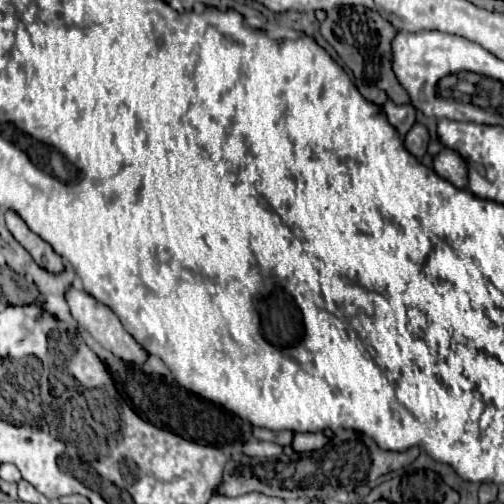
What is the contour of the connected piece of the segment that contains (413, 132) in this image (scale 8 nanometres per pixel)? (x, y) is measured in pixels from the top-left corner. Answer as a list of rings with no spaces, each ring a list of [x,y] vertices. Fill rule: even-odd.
[[[415,124],[409,132],[407,132],[407,138],[403,140],[403,146],[415,156],[415,158],[423,158],[425,152],[427,152],[427,142],[429,142],[429,134],[427,134],[427,128],[421,126],[421,124]]]

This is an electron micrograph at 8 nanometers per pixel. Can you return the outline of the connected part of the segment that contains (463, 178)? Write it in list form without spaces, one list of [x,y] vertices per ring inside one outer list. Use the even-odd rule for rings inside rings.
[[[443,148],[433,158],[433,170],[439,178],[451,182],[455,188],[461,188],[461,190],[467,188],[467,166],[465,166],[465,160],[457,152]]]

